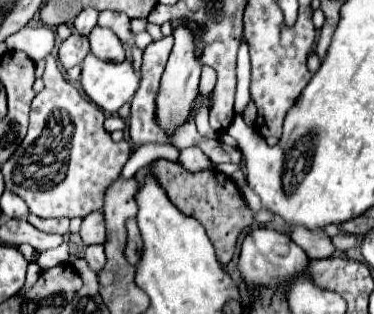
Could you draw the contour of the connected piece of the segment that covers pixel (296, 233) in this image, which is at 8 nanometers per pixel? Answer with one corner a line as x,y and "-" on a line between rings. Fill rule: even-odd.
297,225
291,229
291,239
307,253
309,259
325,259
335,253
329,235
323,231
309,231
303,225

